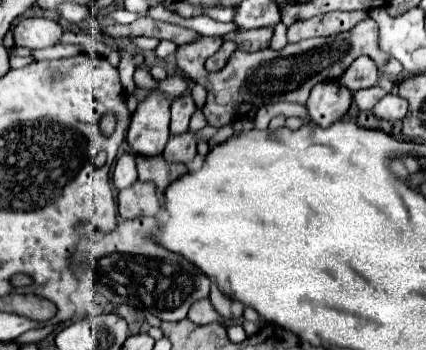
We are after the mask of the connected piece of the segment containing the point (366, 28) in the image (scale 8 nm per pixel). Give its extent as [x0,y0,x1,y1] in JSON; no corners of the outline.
[176,19,400,127]

